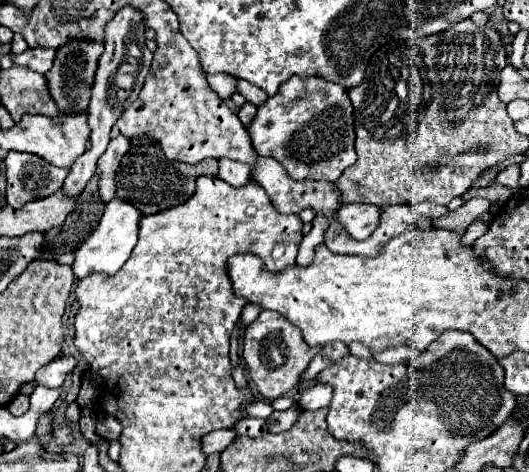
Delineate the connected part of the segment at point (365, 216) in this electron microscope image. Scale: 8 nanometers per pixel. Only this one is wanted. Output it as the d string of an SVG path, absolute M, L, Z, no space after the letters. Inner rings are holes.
M345 204L339 208L337 218L355 240L367 240L379 226L379 210L371 204Z

